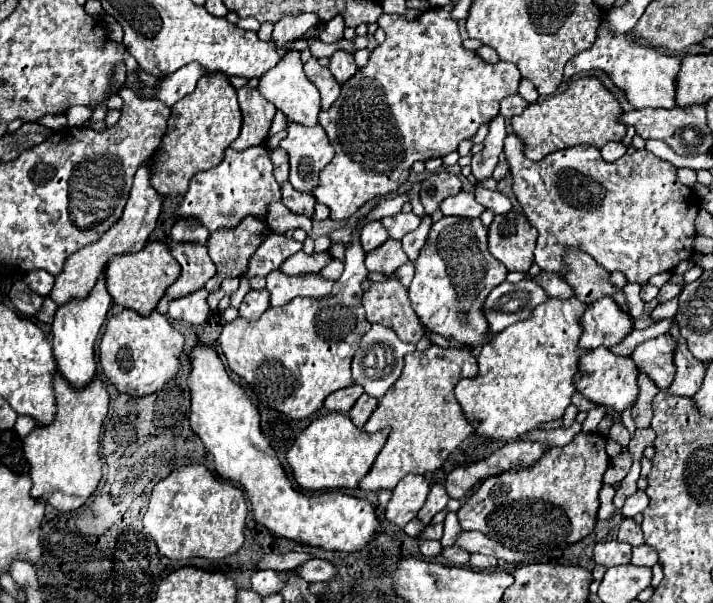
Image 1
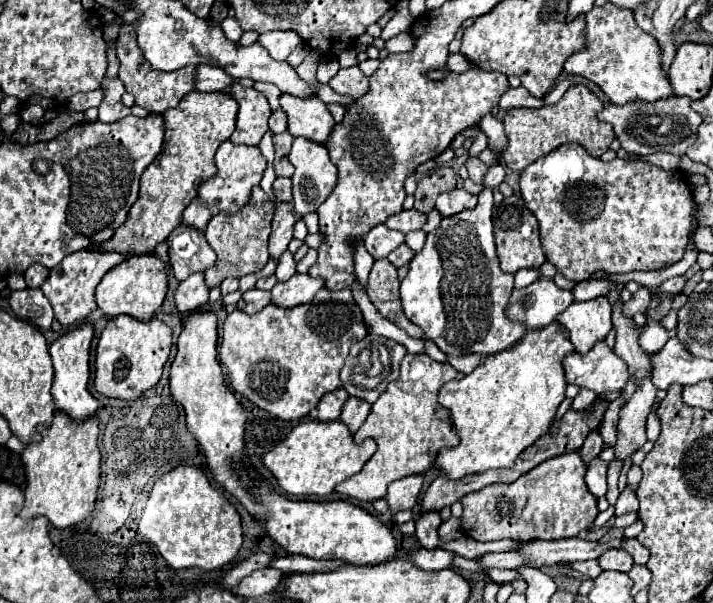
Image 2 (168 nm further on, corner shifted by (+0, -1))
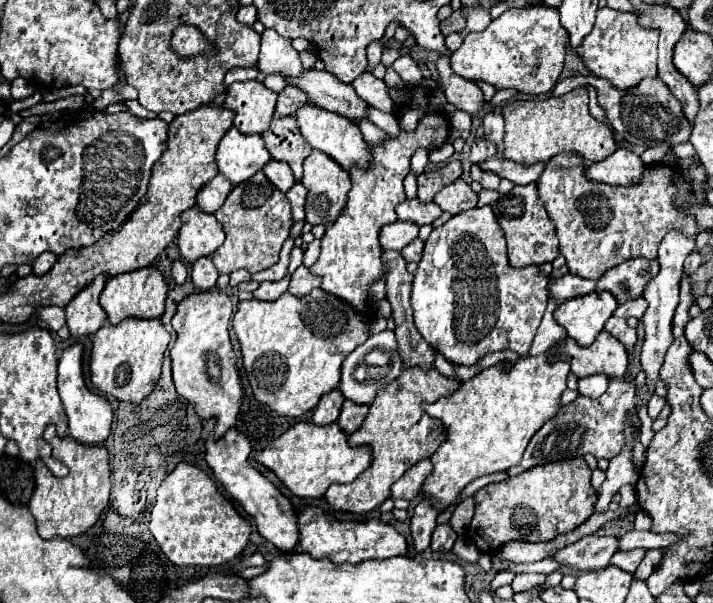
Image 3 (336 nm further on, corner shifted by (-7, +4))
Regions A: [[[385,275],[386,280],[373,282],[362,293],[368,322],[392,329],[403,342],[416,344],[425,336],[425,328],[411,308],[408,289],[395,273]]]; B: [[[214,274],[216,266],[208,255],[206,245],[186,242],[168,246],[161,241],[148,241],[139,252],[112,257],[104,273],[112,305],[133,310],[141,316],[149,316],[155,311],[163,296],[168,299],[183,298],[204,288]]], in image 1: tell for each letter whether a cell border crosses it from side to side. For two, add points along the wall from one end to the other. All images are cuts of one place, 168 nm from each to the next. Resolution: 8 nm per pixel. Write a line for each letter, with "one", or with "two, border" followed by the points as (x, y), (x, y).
A: one
B: two, border (170, 246), (169, 251), (179, 265), (180, 270), (177, 277), (165, 290), (165, 295)

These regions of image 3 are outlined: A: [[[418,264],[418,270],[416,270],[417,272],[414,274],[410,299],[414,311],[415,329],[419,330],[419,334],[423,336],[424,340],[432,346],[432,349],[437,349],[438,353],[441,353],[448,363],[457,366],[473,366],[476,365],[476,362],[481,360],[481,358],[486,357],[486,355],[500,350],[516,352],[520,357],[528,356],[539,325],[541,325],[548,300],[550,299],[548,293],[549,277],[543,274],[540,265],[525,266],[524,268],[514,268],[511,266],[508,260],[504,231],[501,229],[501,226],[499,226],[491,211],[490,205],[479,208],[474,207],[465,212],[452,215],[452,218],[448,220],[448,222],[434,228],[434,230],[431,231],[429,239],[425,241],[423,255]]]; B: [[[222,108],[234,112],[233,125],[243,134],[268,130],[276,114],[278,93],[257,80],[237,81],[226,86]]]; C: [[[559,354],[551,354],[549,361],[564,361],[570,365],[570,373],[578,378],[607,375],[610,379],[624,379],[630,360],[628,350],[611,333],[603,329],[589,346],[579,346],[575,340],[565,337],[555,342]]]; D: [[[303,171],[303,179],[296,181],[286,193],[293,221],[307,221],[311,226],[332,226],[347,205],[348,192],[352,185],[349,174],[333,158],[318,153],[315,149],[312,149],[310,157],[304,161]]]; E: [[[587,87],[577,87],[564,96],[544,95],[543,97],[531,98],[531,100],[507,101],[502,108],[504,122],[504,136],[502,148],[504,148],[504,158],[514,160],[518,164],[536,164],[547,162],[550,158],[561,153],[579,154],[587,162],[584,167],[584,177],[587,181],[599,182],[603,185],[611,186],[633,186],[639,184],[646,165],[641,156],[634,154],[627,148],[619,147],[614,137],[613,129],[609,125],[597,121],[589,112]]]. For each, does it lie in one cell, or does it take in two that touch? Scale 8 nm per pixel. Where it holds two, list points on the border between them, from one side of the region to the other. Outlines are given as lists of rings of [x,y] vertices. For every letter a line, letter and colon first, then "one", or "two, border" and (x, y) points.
A: one
B: one
C: one
D: two, border (301, 181), (300, 183), (307, 191), (303, 206), (304, 220)
E: two, border (618, 146), (602, 159), (587, 163)

